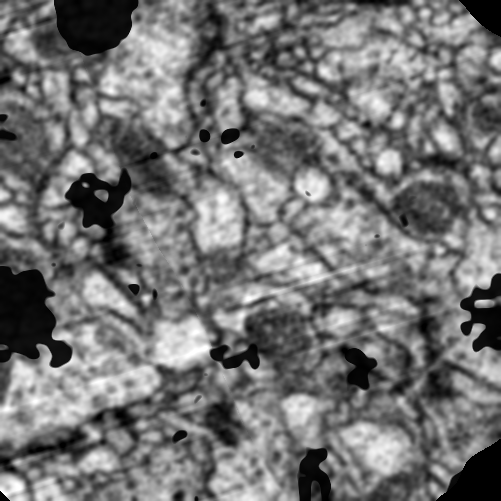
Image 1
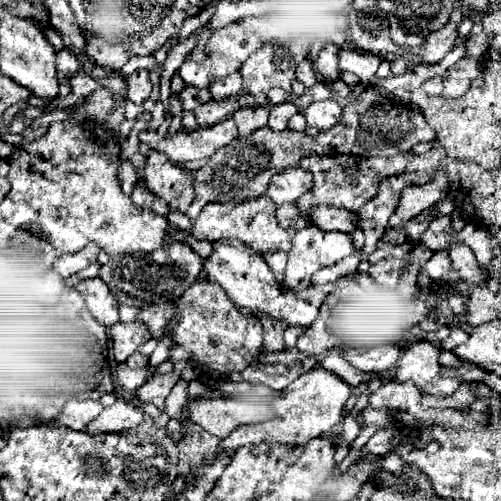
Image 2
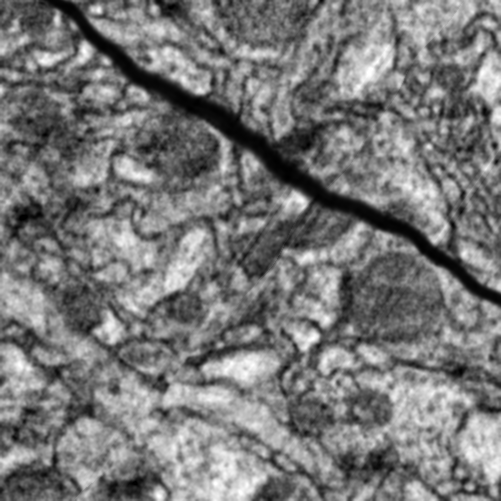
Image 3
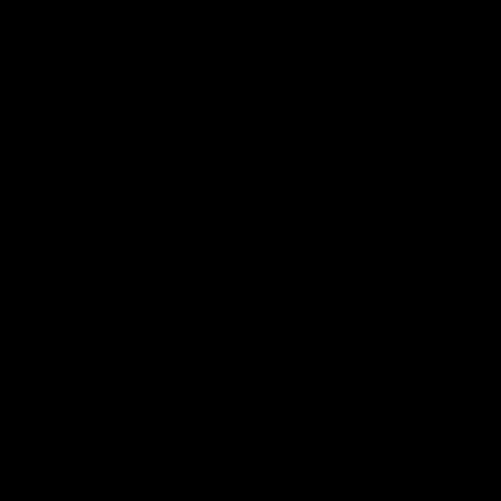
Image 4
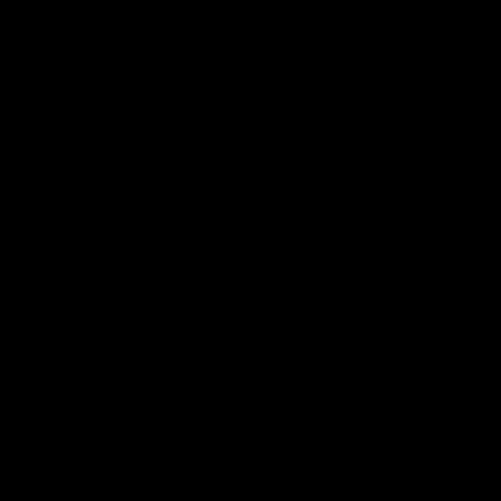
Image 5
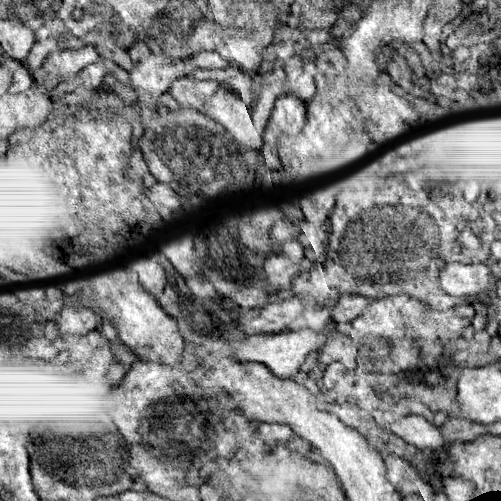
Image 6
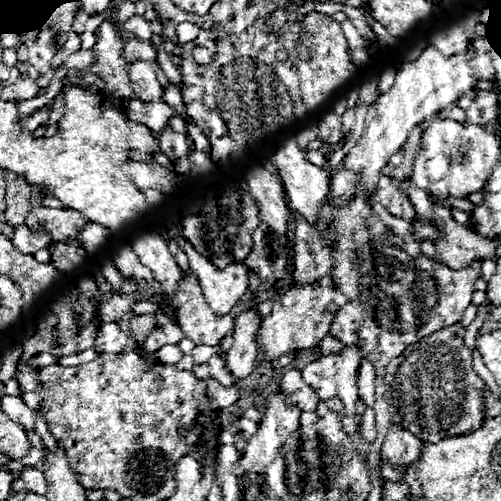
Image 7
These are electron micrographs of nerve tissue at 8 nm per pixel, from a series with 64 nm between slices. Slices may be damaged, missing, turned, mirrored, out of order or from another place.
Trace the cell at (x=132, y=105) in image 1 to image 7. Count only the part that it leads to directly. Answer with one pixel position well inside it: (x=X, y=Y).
(x=146, y=87)

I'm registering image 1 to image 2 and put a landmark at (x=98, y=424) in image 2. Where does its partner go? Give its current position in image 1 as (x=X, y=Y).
(x=0, y=213)

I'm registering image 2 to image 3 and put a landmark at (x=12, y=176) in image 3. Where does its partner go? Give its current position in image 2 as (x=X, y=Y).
(x=412, y=185)

